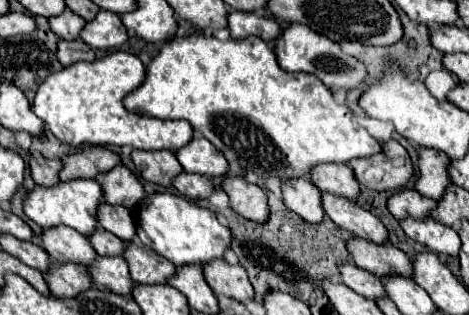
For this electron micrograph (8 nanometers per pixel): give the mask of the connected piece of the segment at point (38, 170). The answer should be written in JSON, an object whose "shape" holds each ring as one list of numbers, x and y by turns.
{"shape":[[31,157,31,175,37,185,41,187,51,187,57,185,61,171,61,161,57,159,45,159,45,157]]}

